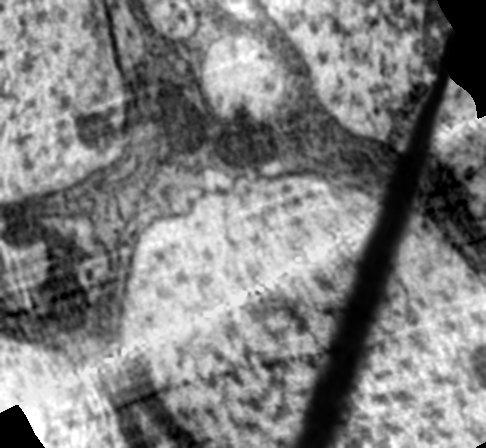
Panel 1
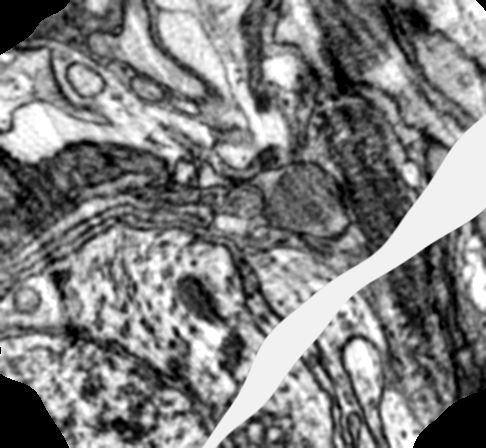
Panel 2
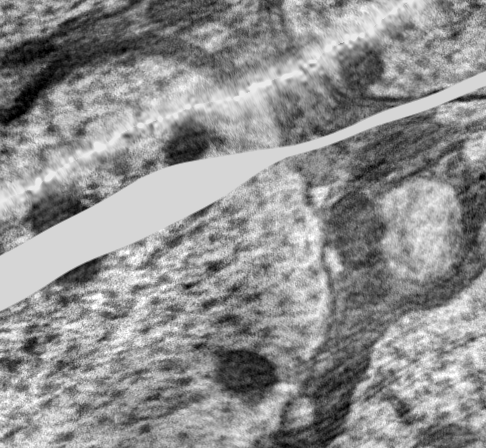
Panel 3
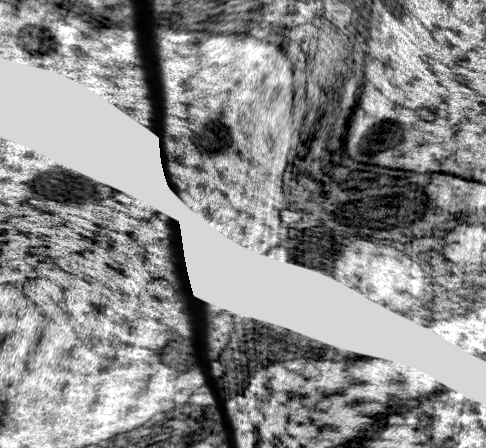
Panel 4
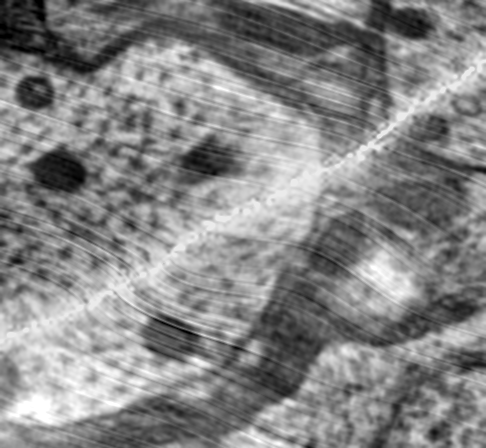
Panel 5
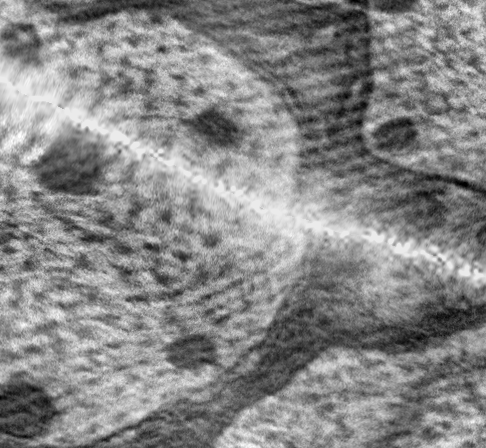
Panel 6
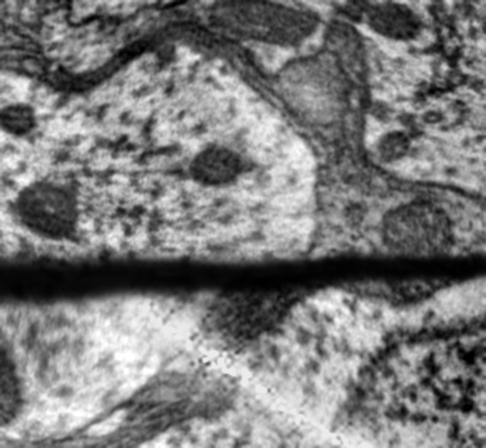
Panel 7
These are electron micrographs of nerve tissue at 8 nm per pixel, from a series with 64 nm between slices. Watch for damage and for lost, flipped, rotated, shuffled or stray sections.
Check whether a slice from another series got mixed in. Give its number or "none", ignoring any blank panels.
2

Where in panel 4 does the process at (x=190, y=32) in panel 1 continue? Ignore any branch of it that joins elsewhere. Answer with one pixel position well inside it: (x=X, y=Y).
(x=462, y=246)

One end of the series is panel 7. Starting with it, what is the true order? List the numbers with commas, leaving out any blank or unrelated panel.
7, 6, 5, 4, 3, 1

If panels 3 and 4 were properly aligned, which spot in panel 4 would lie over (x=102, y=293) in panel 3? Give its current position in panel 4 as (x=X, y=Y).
(x=83, y=219)

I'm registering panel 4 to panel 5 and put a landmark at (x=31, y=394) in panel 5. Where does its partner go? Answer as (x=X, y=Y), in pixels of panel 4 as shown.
(x=28, y=425)

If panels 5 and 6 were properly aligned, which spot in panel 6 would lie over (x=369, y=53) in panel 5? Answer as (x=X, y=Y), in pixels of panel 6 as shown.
(x=354, y=33)

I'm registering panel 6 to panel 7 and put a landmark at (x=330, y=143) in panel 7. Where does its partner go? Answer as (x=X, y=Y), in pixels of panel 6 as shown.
(x=324, y=128)

